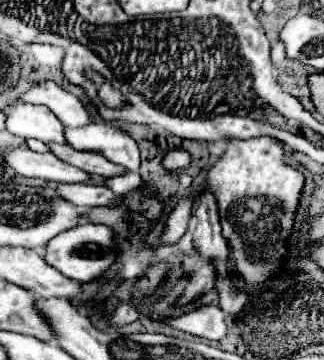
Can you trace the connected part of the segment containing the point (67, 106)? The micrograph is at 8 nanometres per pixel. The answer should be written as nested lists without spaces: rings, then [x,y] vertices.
[[[41,82],[23,94],[23,100],[29,104],[45,104],[65,126],[79,128],[91,122],[91,114],[87,106],[73,96],[71,92],[63,90],[55,82]]]

